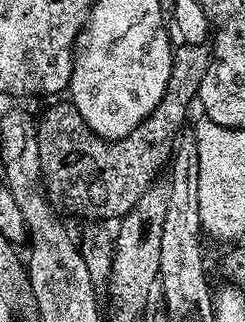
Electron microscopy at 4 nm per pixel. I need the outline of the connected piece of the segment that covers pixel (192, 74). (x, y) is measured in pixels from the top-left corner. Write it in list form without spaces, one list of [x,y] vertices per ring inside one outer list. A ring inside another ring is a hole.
[[[180,43],[174,49],[171,58],[171,67],[176,73],[187,72],[187,76],[172,74],[163,95],[163,101],[155,107],[146,118],[122,140],[105,141],[81,118],[77,106],[70,99],[59,98],[43,112],[41,120],[41,162],[47,191],[56,201],[63,200],[64,209],[72,208],[79,216],[88,216],[95,220],[112,220],[118,222],[123,216],[134,210],[141,196],[148,191],[160,178],[159,171],[168,167],[175,151],[176,143],[184,131],[183,123],[187,120],[187,103],[194,101],[199,94],[201,78],[211,65],[211,48],[207,44]]]

